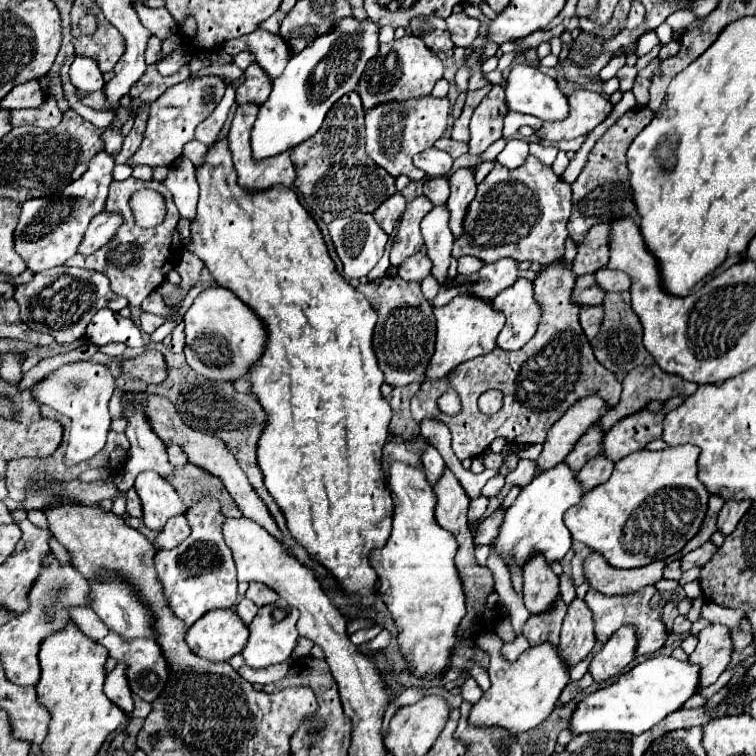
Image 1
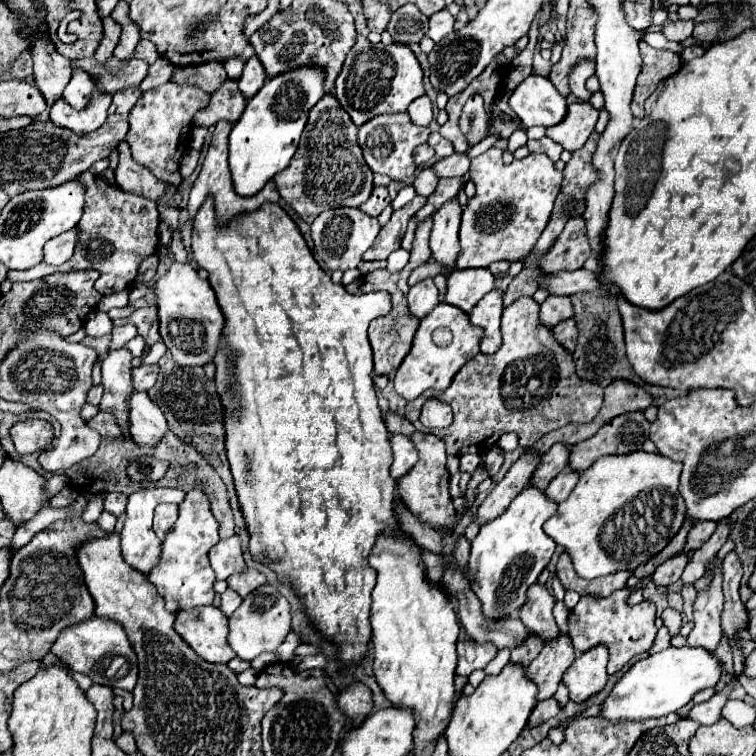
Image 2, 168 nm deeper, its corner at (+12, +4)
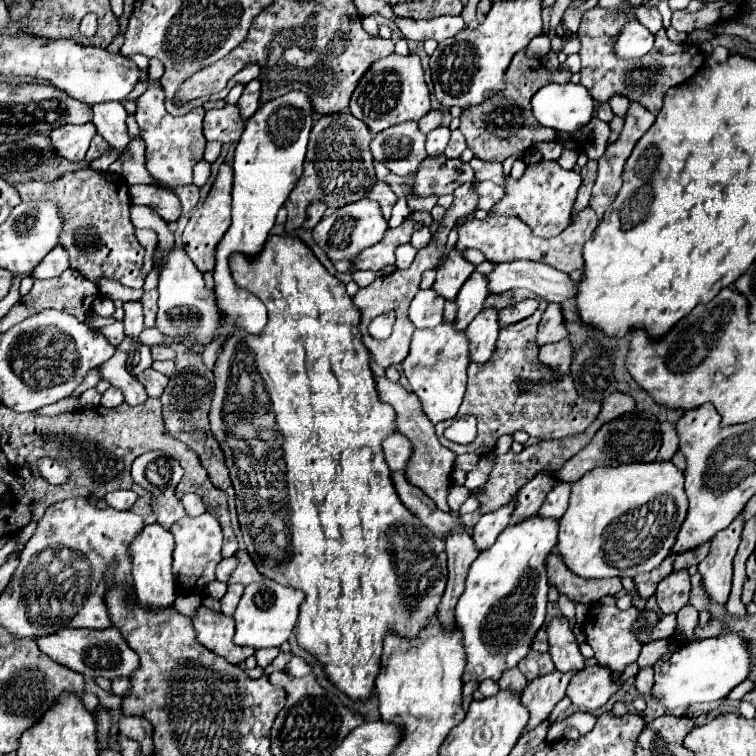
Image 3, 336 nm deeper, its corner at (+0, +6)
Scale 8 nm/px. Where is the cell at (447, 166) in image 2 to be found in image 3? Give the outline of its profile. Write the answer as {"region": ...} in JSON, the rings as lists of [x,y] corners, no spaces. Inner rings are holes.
{"region":[[[446,155],[426,157],[416,173],[412,193],[420,197],[426,195],[440,197],[446,193],[454,193],[456,187],[468,181],[474,181],[474,171],[460,159],[448,159]]]}

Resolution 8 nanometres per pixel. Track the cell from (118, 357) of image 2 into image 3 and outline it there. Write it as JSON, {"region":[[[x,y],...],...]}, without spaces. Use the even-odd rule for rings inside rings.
{"region":[[[130,301],[130,303],[124,303],[124,333],[134,341],[138,343],[138,337],[140,333],[144,331],[144,321],[142,321],[142,303],[140,301]]]}

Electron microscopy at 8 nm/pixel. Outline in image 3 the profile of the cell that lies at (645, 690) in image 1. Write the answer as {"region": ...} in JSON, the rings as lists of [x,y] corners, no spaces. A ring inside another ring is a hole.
{"region":[[[726,633],[712,639],[684,643],[670,659],[660,659],[654,665],[654,687],[652,699],[658,701],[664,709],[692,707],[698,703],[718,701],[726,697],[740,681],[750,673],[750,655],[746,641],[740,635]]]}

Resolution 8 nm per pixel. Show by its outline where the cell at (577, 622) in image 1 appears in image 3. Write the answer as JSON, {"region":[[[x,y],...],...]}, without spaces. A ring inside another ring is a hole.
{"region":[[[554,669],[552,673],[542,675],[540,679],[528,681],[528,685],[526,685],[524,693],[522,693],[522,703],[530,711],[530,721],[528,721],[526,731],[534,729],[544,719],[548,719],[550,711],[554,709],[554,705],[566,695],[568,681],[572,679],[574,673],[576,671],[560,673],[560,671]]]}

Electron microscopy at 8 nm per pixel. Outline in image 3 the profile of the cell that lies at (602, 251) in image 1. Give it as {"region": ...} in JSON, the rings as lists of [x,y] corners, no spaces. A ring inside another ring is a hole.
{"region":[[[584,209],[580,211],[574,221],[556,237],[552,239],[540,239],[534,237],[530,227],[526,223],[522,223],[518,217],[504,217],[504,215],[488,215],[484,221],[480,219],[470,219],[460,227],[460,237],[456,247],[460,251],[474,247],[480,249],[488,261],[492,263],[510,263],[510,261],[518,261],[518,259],[530,259],[530,261],[540,261],[540,263],[548,263],[564,273],[572,273],[576,267],[582,269],[584,267],[584,259],[582,259],[582,247],[584,243],[592,237],[594,229],[598,227],[598,217],[592,209]]]}

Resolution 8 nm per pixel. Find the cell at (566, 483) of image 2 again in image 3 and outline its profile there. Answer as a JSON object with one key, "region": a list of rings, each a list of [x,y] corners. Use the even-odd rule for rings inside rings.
{"region":[[[558,483],[546,497],[546,501],[542,503],[538,515],[542,517],[556,517],[560,519],[564,515],[564,511],[568,509],[568,499],[570,499],[570,483]]]}

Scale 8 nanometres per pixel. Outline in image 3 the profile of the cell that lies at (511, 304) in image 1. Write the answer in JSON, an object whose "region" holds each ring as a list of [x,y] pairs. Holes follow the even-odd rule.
{"region":[[[492,307],[482,309],[474,317],[474,321],[466,329],[468,339],[470,339],[470,359],[472,361],[486,363],[492,357],[492,351],[496,351],[498,331],[500,331],[498,311],[492,311]]]}

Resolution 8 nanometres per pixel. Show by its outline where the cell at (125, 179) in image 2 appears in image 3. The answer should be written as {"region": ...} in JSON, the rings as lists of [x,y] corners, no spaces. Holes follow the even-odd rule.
{"region":[[[132,185],[130,199],[136,205],[148,205],[154,209],[164,221],[178,221],[180,217],[180,201],[170,187],[162,185]]]}

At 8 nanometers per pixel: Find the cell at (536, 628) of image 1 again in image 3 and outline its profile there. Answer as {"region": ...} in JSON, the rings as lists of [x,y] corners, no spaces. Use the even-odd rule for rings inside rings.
{"region":[[[530,651],[520,663],[518,663],[518,669],[526,675],[526,679],[536,679],[540,675],[546,675],[554,669],[554,663],[550,659],[550,653],[534,653]]]}

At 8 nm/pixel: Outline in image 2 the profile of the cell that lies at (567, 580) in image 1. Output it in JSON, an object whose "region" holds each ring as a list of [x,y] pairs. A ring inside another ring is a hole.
{"region":[[[558,601],[554,605],[554,619],[556,619],[558,627],[560,627],[560,633],[568,633],[568,609],[566,609],[566,605],[562,601]]]}

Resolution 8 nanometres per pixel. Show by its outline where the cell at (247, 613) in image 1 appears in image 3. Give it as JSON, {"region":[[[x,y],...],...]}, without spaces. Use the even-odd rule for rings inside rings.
{"region":[[[228,585],[226,595],[220,599],[222,603],[222,613],[224,615],[234,615],[238,603],[240,603],[240,595],[244,591],[244,585]]]}

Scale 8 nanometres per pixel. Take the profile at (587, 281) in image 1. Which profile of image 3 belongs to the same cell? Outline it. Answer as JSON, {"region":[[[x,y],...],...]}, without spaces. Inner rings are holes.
{"region":[[[548,303],[540,327],[538,327],[538,337],[536,343],[538,345],[546,345],[546,343],[554,343],[560,339],[568,337],[568,327],[564,323],[564,315],[562,315],[562,307],[560,303]]]}

